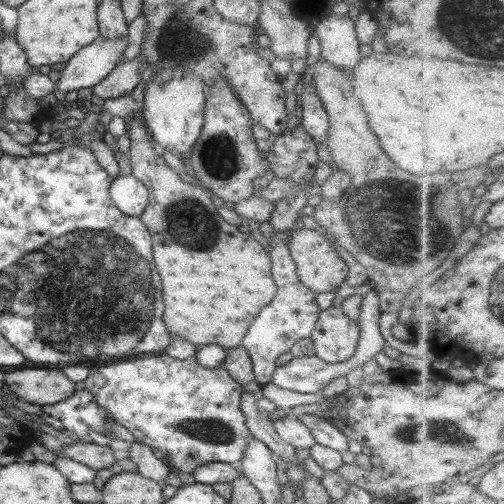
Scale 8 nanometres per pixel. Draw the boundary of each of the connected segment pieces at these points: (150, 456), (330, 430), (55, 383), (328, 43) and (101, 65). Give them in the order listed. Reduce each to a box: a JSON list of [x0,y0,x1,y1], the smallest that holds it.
[[128,441,173,484],[298,414,349,453],[5,368,75,406],[310,15,363,72],[54,34,128,92]]

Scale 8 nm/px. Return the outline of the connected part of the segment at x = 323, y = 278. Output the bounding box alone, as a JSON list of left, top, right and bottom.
[285,225,349,294]

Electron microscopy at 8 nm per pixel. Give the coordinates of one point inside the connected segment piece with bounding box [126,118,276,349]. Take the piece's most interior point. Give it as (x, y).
(216, 279)

